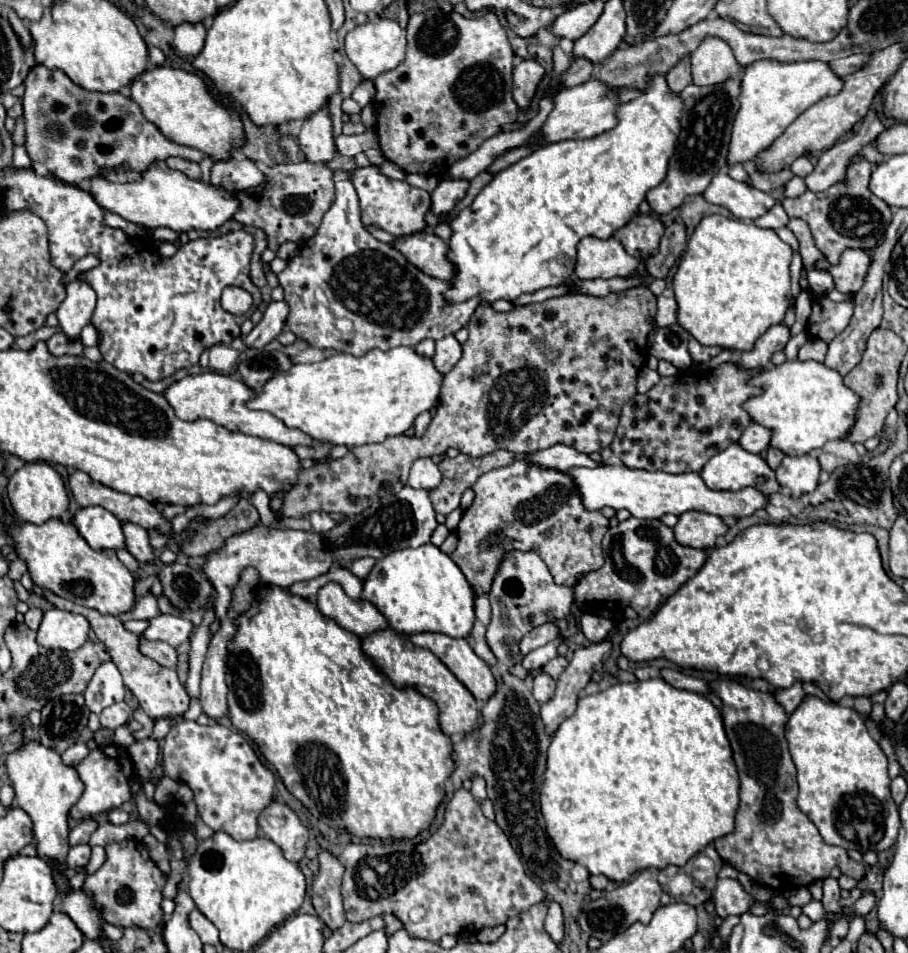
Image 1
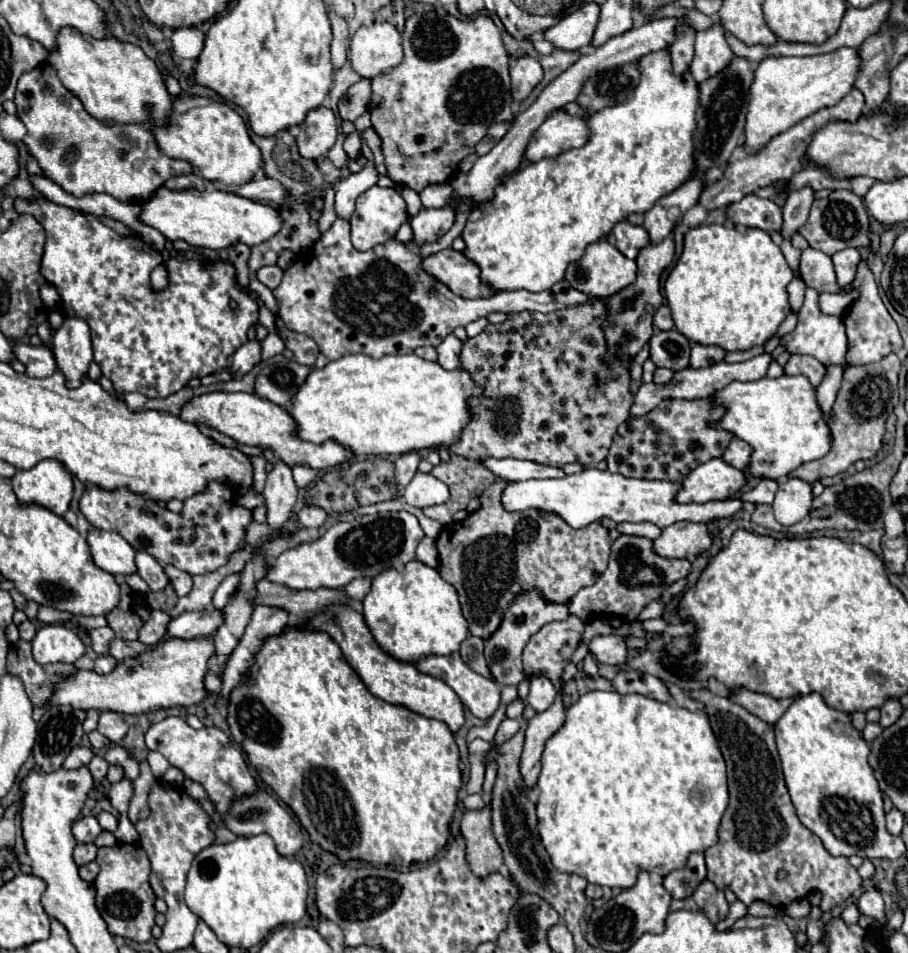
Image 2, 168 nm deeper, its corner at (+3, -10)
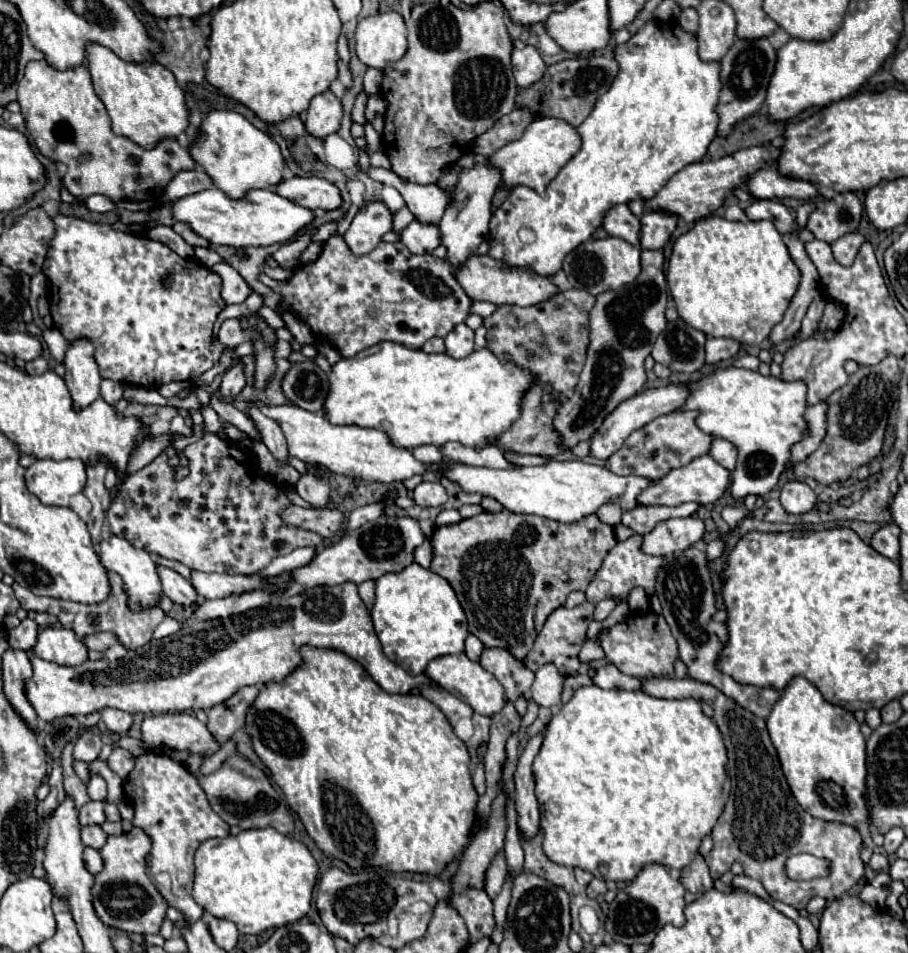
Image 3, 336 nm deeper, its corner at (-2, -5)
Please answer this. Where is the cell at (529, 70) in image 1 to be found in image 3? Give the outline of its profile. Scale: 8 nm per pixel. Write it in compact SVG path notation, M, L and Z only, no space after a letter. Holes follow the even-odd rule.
M519 39L513 42L511 63L518 87L530 87L540 81L546 71L546 63L542 61L538 49Z

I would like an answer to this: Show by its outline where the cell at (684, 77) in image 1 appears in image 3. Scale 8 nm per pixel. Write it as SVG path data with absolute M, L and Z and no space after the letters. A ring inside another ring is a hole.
M688 7L688 9L682 9L680 11L680 17L678 17L678 23L684 31L690 31L690 33L696 33L698 31L698 13L696 9Z

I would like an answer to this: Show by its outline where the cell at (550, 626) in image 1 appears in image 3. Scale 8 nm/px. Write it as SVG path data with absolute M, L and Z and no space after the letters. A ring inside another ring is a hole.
M584 601L572 609L566 609L566 607L560 607L556 611L550 613L550 617L546 619L542 631L538 633L536 641L534 641L534 647L530 651L530 655L526 657L526 667L530 671L538 671L542 665L546 663L554 663L558 667L558 671L568 677L568 675L576 675L578 673L578 667L580 667L580 661L578 661L578 653L580 653L580 647L586 639L586 631L588 631L588 625L592 621L592 615L594 615L594 605Z

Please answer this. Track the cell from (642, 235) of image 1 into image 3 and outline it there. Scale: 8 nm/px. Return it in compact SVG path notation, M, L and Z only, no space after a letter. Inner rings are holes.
M614 205L612 209L608 209L602 227L612 237L620 237L636 247L640 245L640 221L630 213L628 205Z

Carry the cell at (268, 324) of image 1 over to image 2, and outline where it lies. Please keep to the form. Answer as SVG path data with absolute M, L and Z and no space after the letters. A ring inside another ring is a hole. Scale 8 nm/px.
M249 340L245 342L235 354L233 354L233 364L231 364L231 372L235 378L241 378L243 374L247 374L255 364L261 362L261 342Z

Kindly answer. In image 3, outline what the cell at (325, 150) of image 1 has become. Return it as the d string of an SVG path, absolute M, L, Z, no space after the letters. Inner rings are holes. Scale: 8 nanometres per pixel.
M328 89L320 95L316 95L310 101L310 107L306 111L306 129L318 139L326 139L330 133L340 129L342 121L342 103L340 99Z

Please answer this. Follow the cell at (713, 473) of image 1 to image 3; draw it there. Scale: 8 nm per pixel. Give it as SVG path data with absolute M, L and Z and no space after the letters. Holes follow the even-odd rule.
M702 455L684 467L670 469L662 479L652 481L648 485L648 489L644 489L644 493L640 493L638 501L640 501L640 505L682 505L686 501L694 501L698 505L708 505L708 503L718 501L722 497L722 493L728 489L728 485L730 485L730 471L724 469L722 465L718 465L710 455Z

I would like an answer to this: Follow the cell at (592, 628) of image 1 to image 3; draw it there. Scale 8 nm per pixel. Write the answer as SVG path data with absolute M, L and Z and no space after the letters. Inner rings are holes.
M652 609L642 611L642 615L636 617L628 615L626 621L606 627L600 635L600 647L604 649L606 659L630 677L674 677L674 663L678 659L676 639L672 637L664 617Z

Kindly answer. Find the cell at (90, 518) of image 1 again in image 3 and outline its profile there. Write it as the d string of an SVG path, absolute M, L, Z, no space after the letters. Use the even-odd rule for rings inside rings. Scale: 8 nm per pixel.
M112 535L108 541L100 543L100 561L108 571L116 571L122 581L124 581L124 591L128 595L128 607L132 611L140 611L140 609L152 609L152 607L160 607L160 599L162 599L162 585L160 585L160 577L156 573L156 563L152 561L150 553L144 549L136 549L132 547L126 539Z

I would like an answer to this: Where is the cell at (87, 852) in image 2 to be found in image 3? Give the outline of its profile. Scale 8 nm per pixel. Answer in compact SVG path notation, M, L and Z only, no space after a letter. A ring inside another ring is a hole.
M86 825L86 827L82 827L80 833L82 833L82 843L88 847L94 847L94 849L100 849L108 837L100 825Z

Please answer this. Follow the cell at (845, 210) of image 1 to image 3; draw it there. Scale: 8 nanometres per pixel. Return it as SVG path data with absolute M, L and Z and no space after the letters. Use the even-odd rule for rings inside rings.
M838 193L832 199L822 199L822 201L816 203L816 209L808 217L806 229L810 229L816 235L816 239L832 243L838 237L856 231L856 227L860 223L860 217L862 217L862 203L860 203L860 199L854 193Z

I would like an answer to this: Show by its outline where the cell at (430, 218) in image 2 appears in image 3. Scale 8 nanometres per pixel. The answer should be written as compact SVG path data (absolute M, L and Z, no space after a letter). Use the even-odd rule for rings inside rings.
M412 221L400 233L400 241L410 253L432 253L440 245L440 231L436 225L422 225L418 221Z

